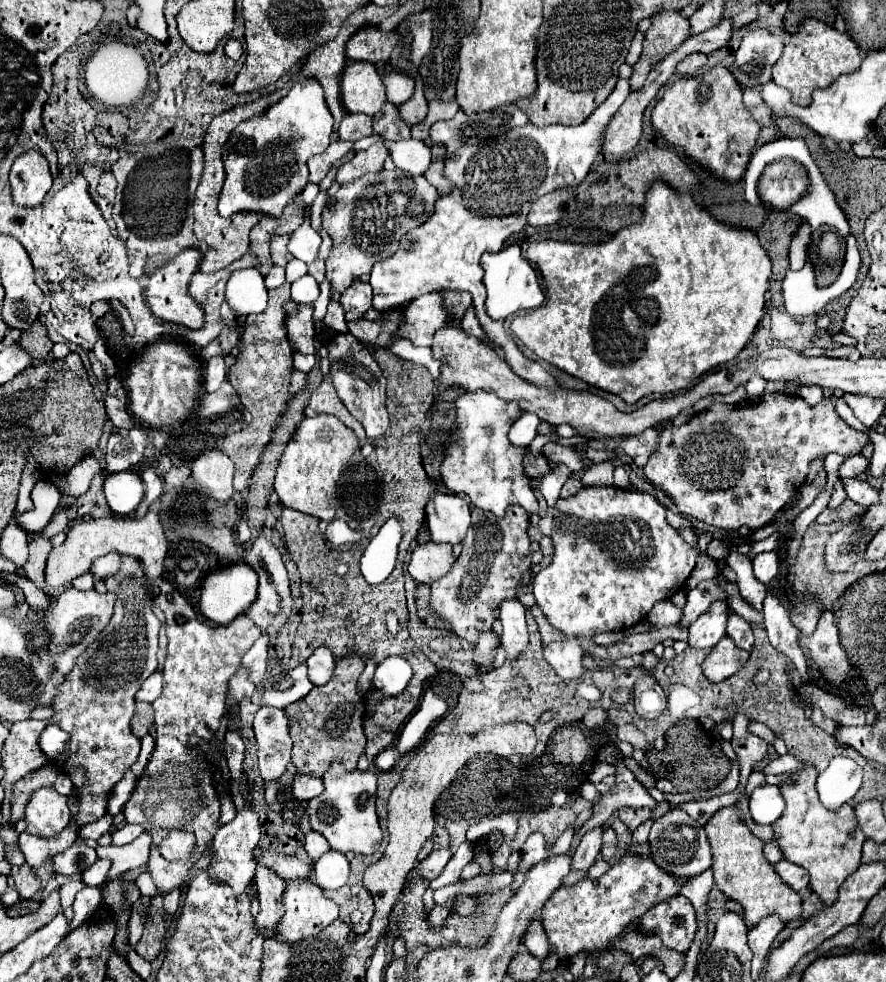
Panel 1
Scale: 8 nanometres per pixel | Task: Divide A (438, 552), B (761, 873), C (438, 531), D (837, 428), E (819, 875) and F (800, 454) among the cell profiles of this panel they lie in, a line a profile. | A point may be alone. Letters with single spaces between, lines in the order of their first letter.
A
B
C
D F
E

